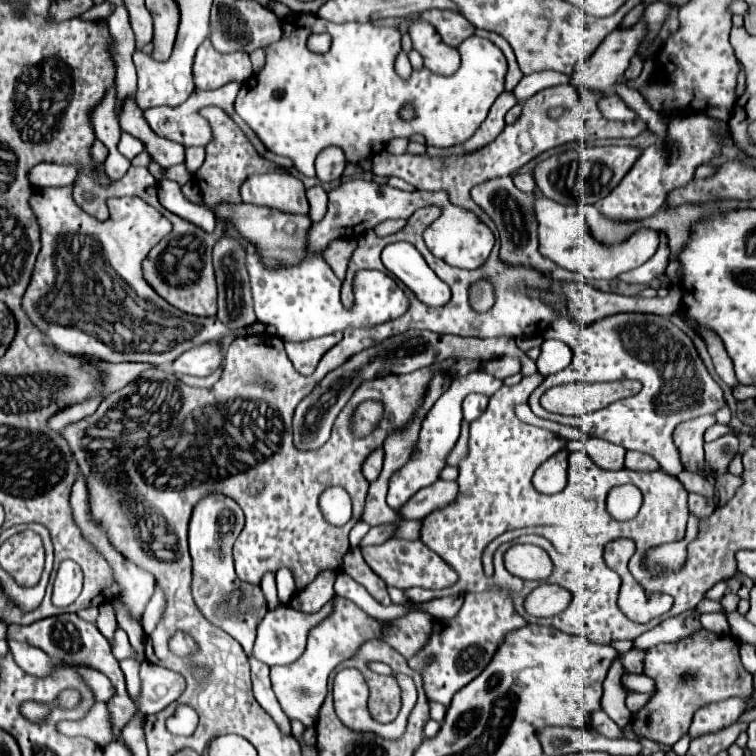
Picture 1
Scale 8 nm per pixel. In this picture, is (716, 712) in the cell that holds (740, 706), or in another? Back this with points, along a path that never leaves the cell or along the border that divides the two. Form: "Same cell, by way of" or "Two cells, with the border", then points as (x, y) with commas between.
Same cell, by way of (728, 710)

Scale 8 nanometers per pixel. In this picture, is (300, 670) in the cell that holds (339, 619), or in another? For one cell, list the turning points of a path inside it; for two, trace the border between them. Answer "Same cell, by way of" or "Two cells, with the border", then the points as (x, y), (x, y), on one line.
Same cell, by way of (338, 635), (327, 640)

